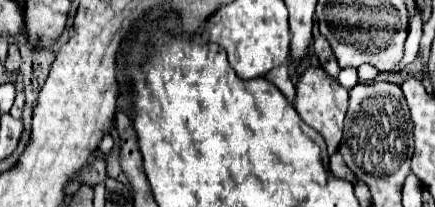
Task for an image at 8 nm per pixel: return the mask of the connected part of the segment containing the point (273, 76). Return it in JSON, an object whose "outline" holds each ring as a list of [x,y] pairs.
{"outline":[[[285,64],[279,66],[279,68],[273,68],[265,78],[271,80],[271,82],[283,92],[283,96],[293,104],[293,100],[295,100],[295,84],[289,80],[287,66],[285,66]]]}

